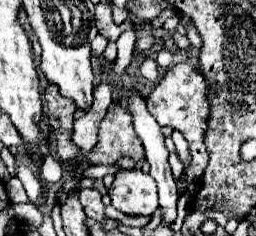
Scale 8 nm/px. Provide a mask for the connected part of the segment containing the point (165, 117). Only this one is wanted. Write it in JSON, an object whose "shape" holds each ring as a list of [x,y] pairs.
{"shape":[[[175,64],[165,70],[163,78],[147,98],[147,108],[153,114],[153,118],[159,122],[159,126],[171,126],[179,132],[189,142],[189,150],[193,156],[193,164],[187,170],[187,180],[189,180],[189,192],[195,192],[195,180],[201,178],[203,168],[209,164],[209,154],[203,144],[203,132],[207,128],[207,116],[209,116],[209,102],[207,102],[207,84],[203,76],[189,64]]]}

